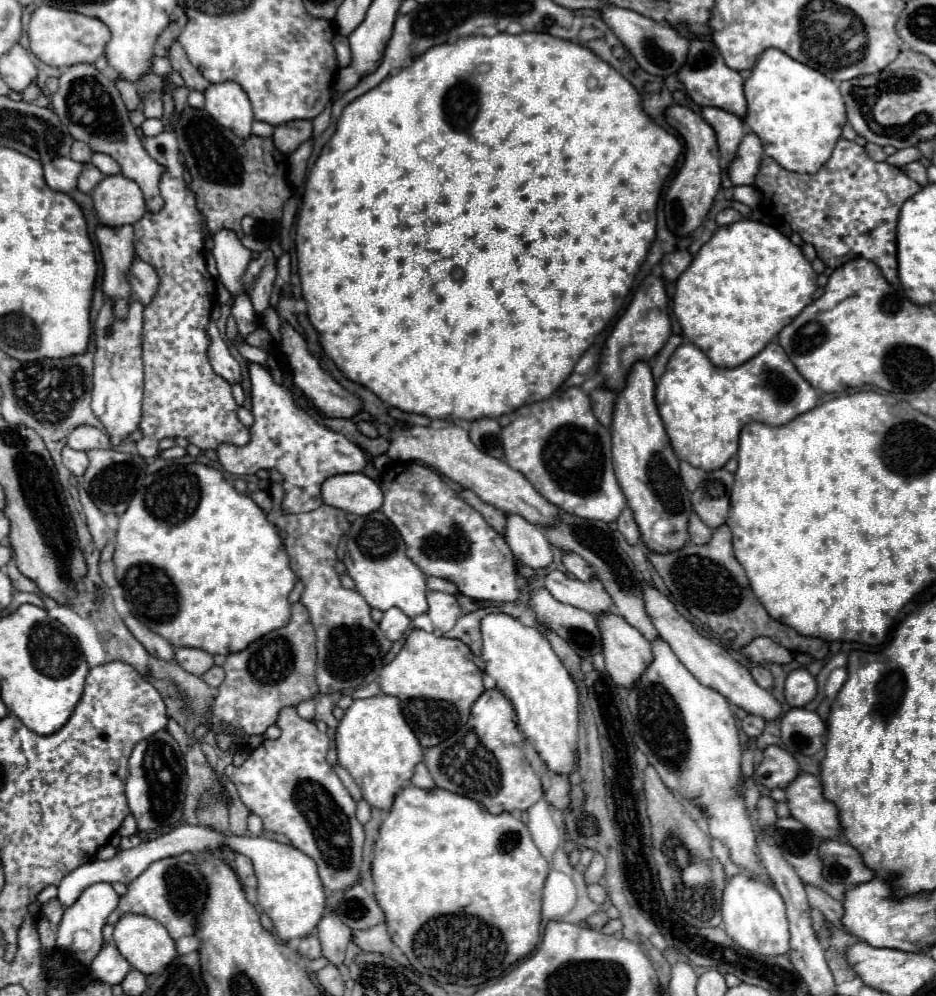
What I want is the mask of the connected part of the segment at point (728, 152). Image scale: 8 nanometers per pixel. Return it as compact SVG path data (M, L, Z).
M704 107L702 117L706 123L716 131L718 137L718 147L720 147L720 157L726 163L732 163L736 157L736 149L744 137L744 123L740 117L716 109L716 107Z

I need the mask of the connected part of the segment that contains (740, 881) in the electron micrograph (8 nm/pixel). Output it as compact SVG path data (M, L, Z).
M736 875L728 879L724 897L722 897L722 921L730 939L748 953L758 953L764 957L786 955L790 951L790 931L786 905L780 893L762 881L756 881L748 875Z

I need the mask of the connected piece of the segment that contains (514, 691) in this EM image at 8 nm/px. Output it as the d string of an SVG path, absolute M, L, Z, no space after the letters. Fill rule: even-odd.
M486 615L482 619L482 641L484 673L488 673L496 681L496 687L512 701L516 723L528 745L540 755L550 771L570 775L578 751L578 691L570 673L540 629L524 627L510 615Z

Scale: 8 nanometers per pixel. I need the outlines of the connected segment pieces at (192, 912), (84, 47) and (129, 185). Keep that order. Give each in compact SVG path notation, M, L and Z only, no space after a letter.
M166 857L166 859L154 861L140 877L128 883L128 891L126 895L120 897L118 909L122 913L148 915L158 923L162 923L168 929L172 939L180 939L196 931L194 921L204 911L206 897L208 897L208 883L200 873L198 865L184 863L176 857Z
M40 5L28 23L28 37L32 53L46 65L52 67L70 67L78 63L94 63L102 53L106 43L110 41L110 29L94 19L72 11L62 11L50 5Z
M124 175L102 179L92 193L94 211L100 225L122 227L134 225L144 213L146 203L140 187Z

